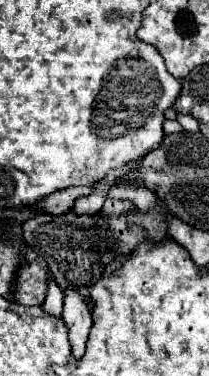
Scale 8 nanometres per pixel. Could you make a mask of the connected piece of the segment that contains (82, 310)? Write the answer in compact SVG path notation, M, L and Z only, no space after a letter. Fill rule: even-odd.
M65 290L65 306L61 318L69 326L69 342L73 348L73 358L81 358L85 354L85 342L91 330L91 310L85 298L77 294L77 290Z

